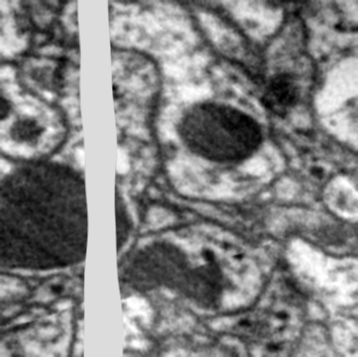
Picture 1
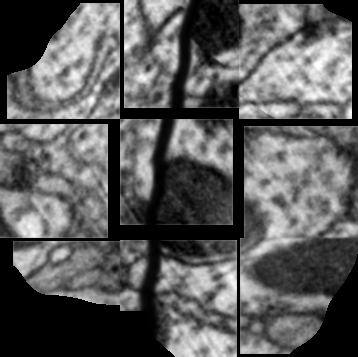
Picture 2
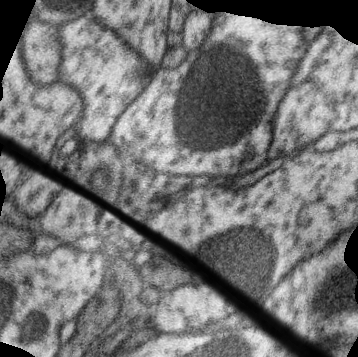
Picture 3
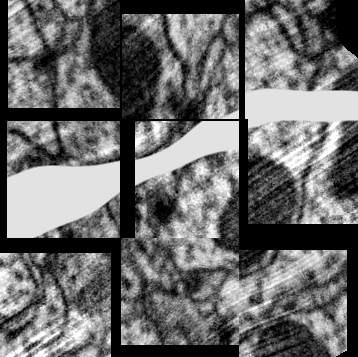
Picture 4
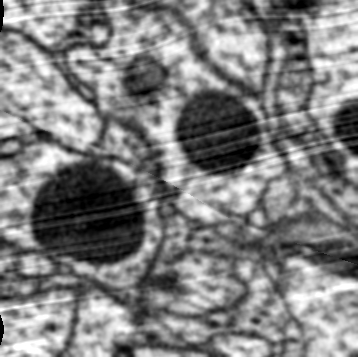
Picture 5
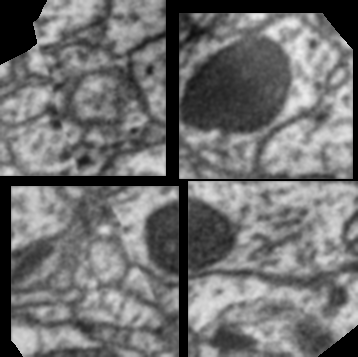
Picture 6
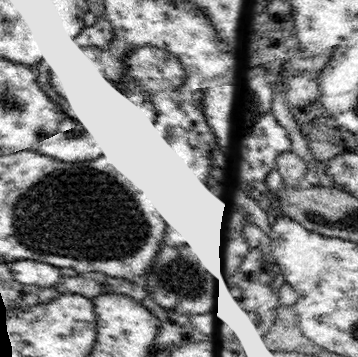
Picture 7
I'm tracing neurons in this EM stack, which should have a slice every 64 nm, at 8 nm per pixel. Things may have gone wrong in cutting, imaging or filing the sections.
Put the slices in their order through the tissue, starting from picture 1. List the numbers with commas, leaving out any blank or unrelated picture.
1, 7, 5, 6, 3, 4, 2

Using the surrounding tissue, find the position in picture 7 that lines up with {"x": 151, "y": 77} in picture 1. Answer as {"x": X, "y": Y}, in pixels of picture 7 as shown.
{"x": 180, "y": 71}

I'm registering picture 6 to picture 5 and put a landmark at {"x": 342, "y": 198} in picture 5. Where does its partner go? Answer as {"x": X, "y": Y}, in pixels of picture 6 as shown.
{"x": 56, "y": 311}

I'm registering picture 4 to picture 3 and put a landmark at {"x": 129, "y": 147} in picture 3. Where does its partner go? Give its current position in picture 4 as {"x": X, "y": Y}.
{"x": 89, "y": 151}

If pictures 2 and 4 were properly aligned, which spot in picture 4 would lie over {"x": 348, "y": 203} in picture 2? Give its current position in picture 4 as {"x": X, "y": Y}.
{"x": 298, "y": 62}

